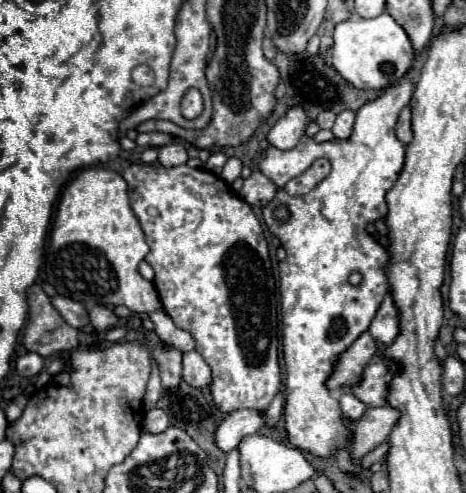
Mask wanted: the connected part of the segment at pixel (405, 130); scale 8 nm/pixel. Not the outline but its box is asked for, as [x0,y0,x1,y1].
[396,107,414,145]

